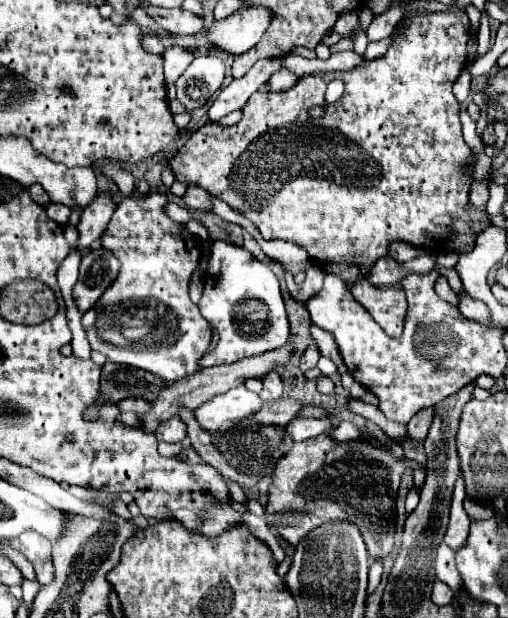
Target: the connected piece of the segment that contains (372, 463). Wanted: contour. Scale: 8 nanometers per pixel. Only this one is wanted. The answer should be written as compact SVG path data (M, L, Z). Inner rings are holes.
M325 435L315 439L307 439L301 443L293 443L293 447L277 461L273 483L269 489L269 499L265 505L265 515L269 525L273 525L279 535L289 543L297 545L303 535L313 531L315 527L323 525L329 519L339 519L345 513L345 507L355 507L357 511L367 513L393 513L397 489L401 485L401 475L405 467L411 463L405 459L395 459L385 447L371 447L371 445L357 445L357 443L337 443Z

